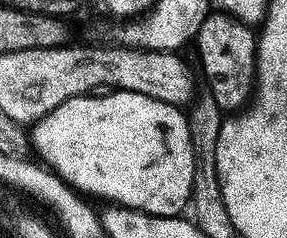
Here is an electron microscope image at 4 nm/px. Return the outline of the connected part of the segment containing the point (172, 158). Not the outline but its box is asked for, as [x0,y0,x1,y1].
[33,90,195,218]

